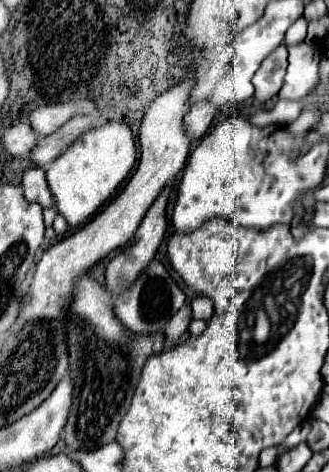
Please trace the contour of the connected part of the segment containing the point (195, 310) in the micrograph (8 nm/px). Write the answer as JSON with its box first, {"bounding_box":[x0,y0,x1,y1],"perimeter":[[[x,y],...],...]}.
{"bounding_box":[191,296,214,321],"perimeter":[[[204,296],[195,297],[191,304],[192,316],[195,319],[209,321],[214,314],[213,302]]]}

